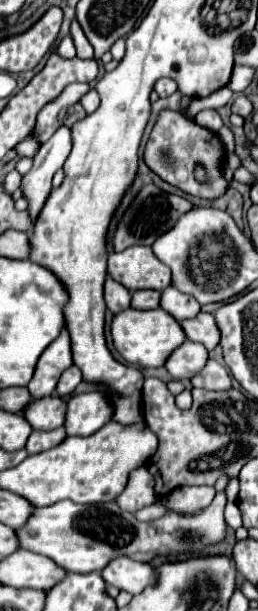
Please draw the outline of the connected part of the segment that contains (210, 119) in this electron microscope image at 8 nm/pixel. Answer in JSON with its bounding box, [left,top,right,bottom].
[198,110,222,130]

